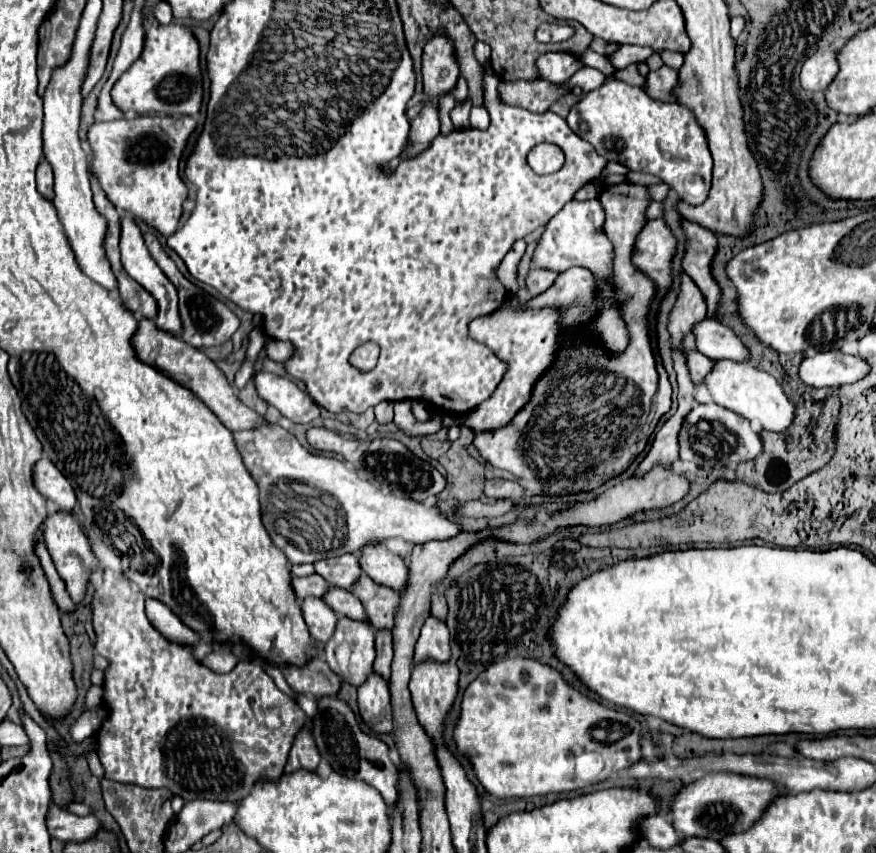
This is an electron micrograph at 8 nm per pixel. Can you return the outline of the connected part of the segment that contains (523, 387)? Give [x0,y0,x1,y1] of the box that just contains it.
[463,298,561,432]

